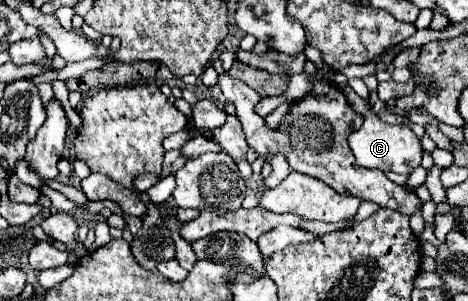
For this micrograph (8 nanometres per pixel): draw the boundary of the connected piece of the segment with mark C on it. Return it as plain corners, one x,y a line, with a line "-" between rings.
369,113
363,117
361,129
353,131
349,137
349,147
361,167
379,169
379,171
393,171
409,175
417,165
421,165
421,143
409,127
389,125
381,121
377,115

